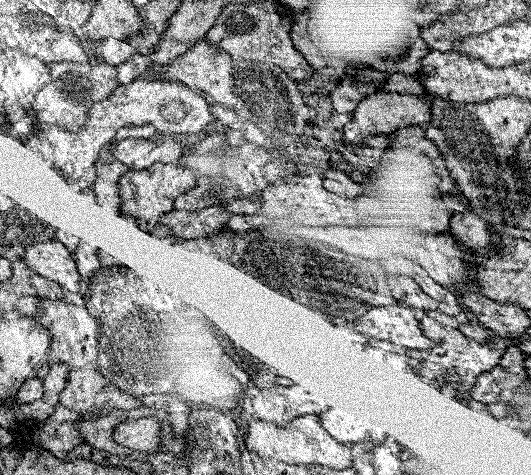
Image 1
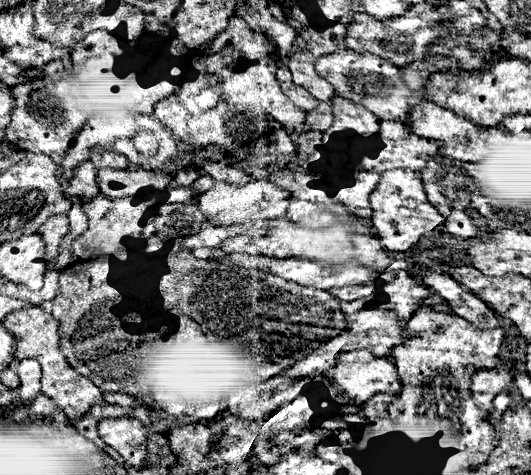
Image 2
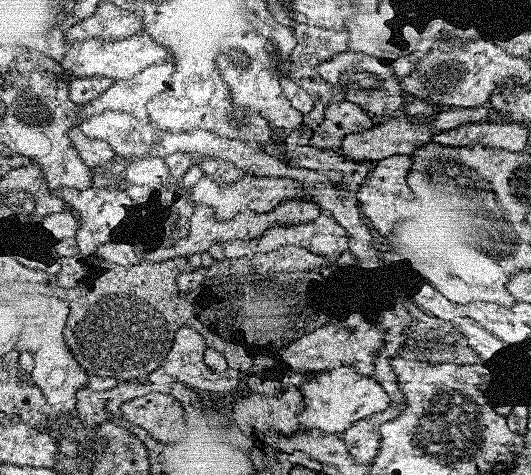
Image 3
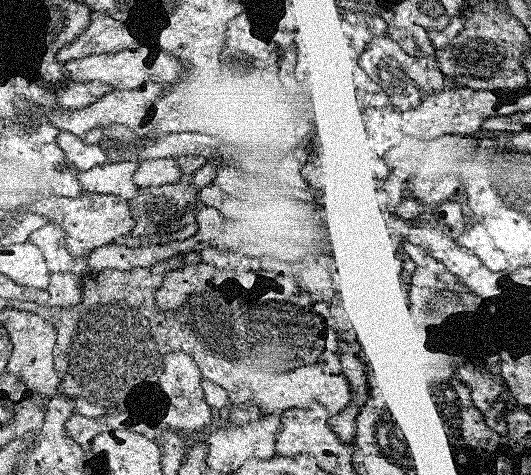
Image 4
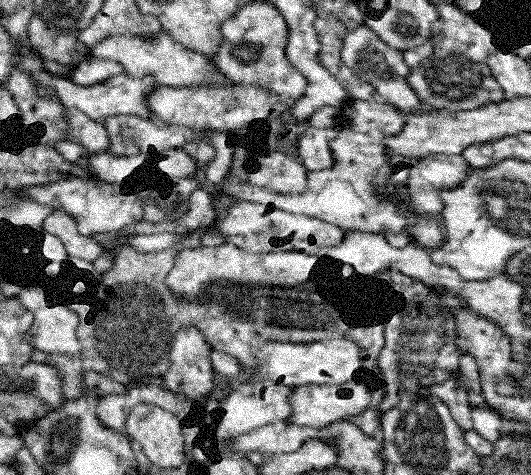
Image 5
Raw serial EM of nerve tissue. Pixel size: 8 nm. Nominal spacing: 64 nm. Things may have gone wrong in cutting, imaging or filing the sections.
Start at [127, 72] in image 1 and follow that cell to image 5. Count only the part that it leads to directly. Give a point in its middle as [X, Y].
[91, 72]

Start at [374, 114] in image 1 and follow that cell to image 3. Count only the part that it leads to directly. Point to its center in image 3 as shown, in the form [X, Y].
[394, 137]

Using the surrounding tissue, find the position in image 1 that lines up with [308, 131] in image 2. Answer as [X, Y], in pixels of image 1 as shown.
[318, 93]

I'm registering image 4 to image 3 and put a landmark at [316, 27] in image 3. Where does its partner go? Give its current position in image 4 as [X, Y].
[356, 14]

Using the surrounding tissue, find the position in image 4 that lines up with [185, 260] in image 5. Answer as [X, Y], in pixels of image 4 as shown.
[171, 280]

